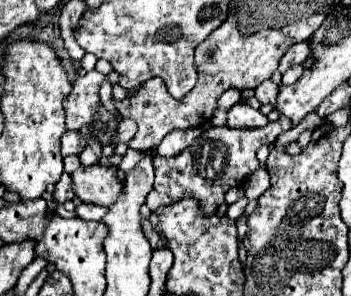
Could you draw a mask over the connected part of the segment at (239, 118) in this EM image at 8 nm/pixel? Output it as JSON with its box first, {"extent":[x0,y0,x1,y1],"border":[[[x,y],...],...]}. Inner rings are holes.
{"extent":[226,104,268,128],"border":[[[236,104],[228,112],[226,126],[230,128],[262,128],[268,124],[268,118],[260,112],[250,108],[248,104]]]}

